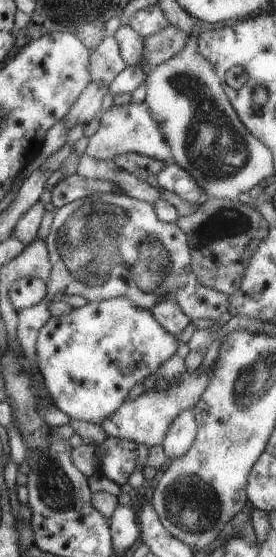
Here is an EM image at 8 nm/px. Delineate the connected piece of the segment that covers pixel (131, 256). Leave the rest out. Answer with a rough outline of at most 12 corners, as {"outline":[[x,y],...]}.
{"outline":[[95,192],[54,210],[46,292],[16,313],[22,353],[57,295],[173,298],[189,321],[228,295],[193,276],[152,204]]}

